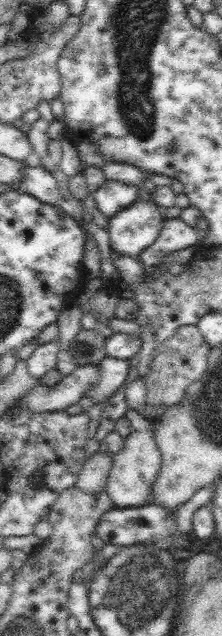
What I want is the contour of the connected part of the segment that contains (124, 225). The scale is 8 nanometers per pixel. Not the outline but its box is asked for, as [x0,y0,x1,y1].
[109,199,164,256]

